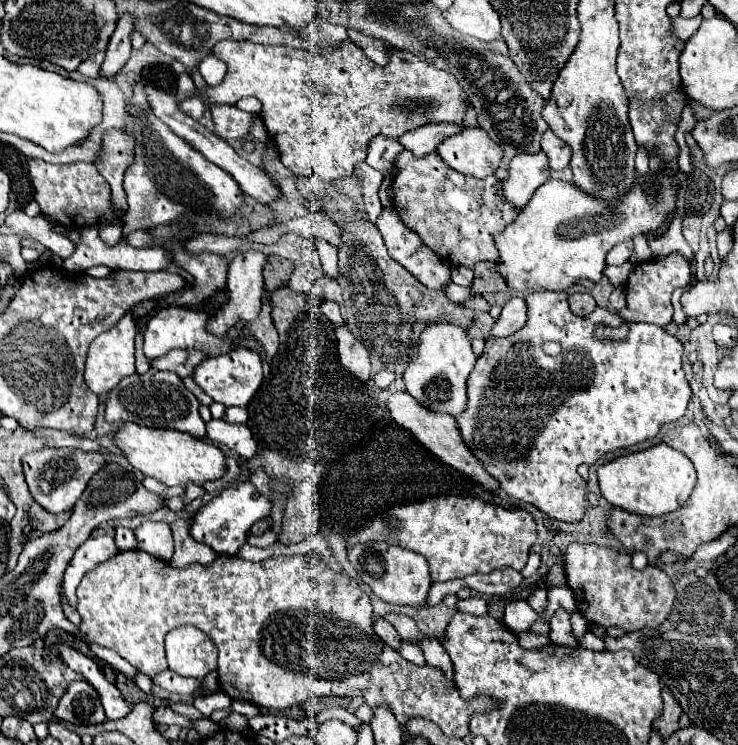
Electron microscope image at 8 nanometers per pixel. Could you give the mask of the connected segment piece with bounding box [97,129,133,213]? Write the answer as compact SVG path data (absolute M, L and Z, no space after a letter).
M111 129L103 137L103 143L105 143L103 145L105 155L99 157L97 169L107 179L107 183L111 185L115 207L121 213L125 213L127 203L125 203L125 193L123 193L121 183L123 183L123 173L125 173L127 165L133 161L133 135L129 131L121 133L121 131Z

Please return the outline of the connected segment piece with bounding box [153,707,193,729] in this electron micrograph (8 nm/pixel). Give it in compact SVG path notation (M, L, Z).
M159 707L159 709L155 711L153 719L155 719L157 723L161 723L161 725L180 725L188 729L193 727L192 720L188 717L183 717L183 715L179 715L179 713L175 713L175 711L169 709L169 707Z

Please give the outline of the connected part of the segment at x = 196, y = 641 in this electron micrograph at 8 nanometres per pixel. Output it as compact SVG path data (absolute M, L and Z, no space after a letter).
M177 627L165 637L169 669L183 677L205 677L217 667L215 643L197 627Z

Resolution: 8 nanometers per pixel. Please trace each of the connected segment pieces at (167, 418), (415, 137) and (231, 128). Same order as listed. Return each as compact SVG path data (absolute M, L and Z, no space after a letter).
M149 369L145 375L133 375L123 379L113 391L105 397L105 421L107 423L137 423L145 427L159 429L177 429L185 431L197 439L205 435L205 423L199 417L199 401L191 391L185 389L177 373Z
M433 123L433 125L423 125L423 127L417 127L417 129L409 131L409 133L403 133L399 137L399 141L415 157L425 157L425 155L433 153L441 141L445 141L451 135L455 135L457 131L461 131L459 125Z
M211 103L209 109L214 121L214 133L218 137L224 140L241 139L241 141L249 137L249 125L255 115L249 115L235 105Z

